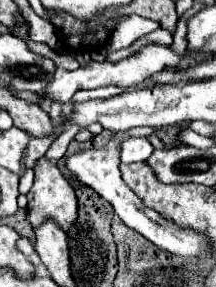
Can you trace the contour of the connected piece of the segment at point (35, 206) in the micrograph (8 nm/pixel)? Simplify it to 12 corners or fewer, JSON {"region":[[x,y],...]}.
{"region":[[45,156],[35,162],[27,220],[67,230],[75,190]]}

